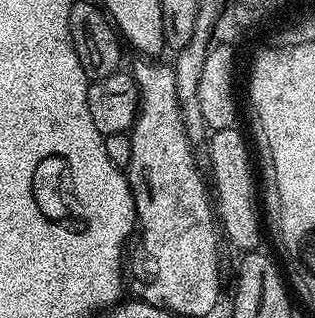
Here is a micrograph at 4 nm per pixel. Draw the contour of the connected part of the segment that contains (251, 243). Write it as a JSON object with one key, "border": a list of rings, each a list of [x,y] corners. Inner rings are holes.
{"border":[[[240,128],[214,129],[208,134],[211,189],[215,194],[215,212],[219,229],[240,251],[257,251],[261,246],[261,209],[257,206],[257,181],[253,178],[253,161],[249,158],[249,145]]]}

